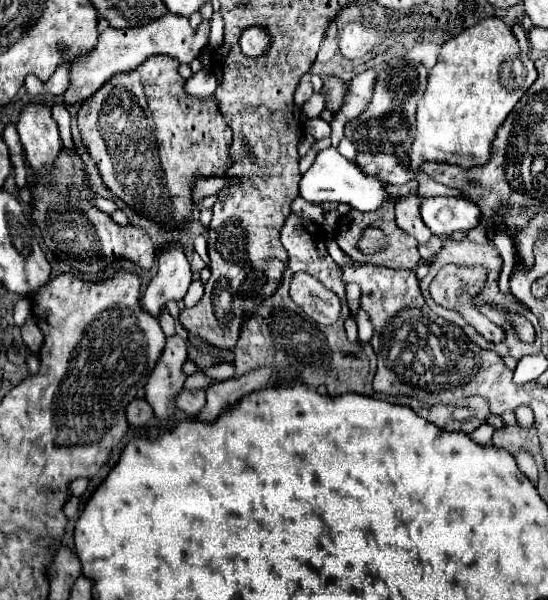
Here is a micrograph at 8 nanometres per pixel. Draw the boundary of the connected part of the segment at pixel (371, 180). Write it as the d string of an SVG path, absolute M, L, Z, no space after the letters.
M328 147L320 151L312 163L312 167L300 179L300 195L312 203L348 203L360 211L374 211L384 201L394 201L386 195L384 183L376 177L366 177L354 161L344 159L336 147Z

